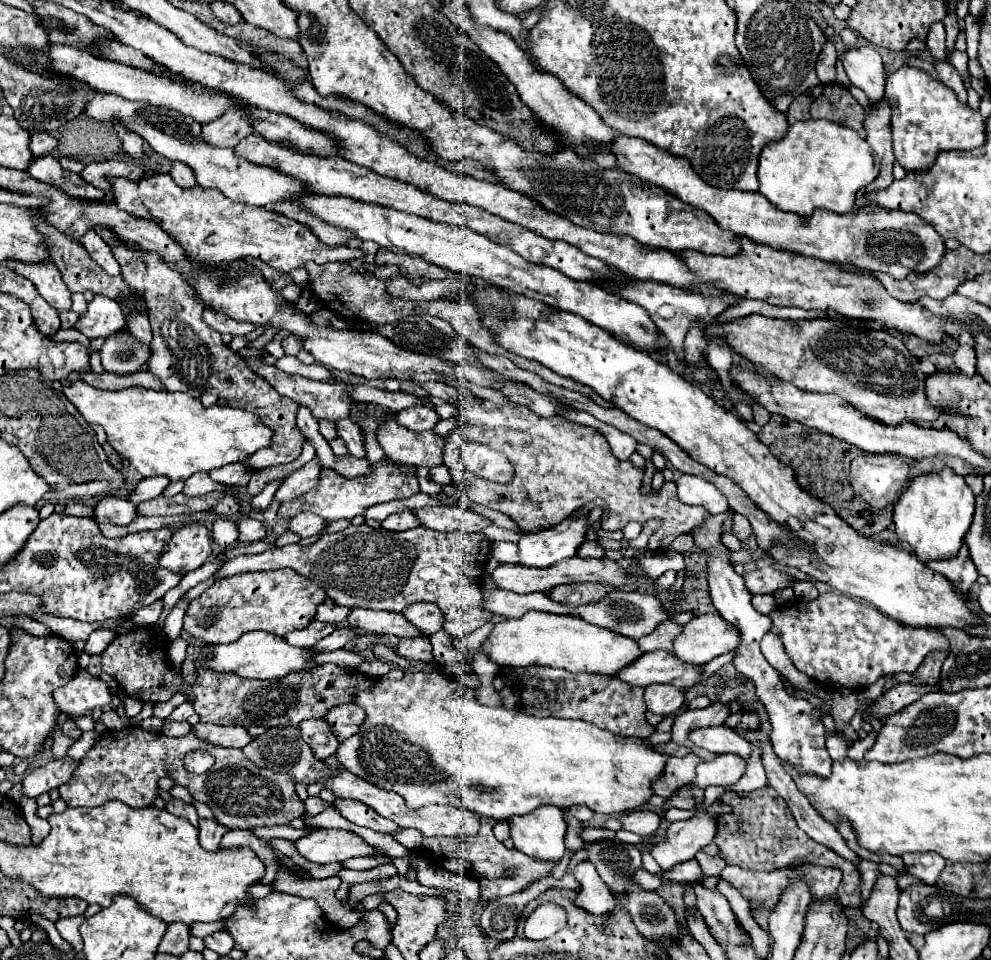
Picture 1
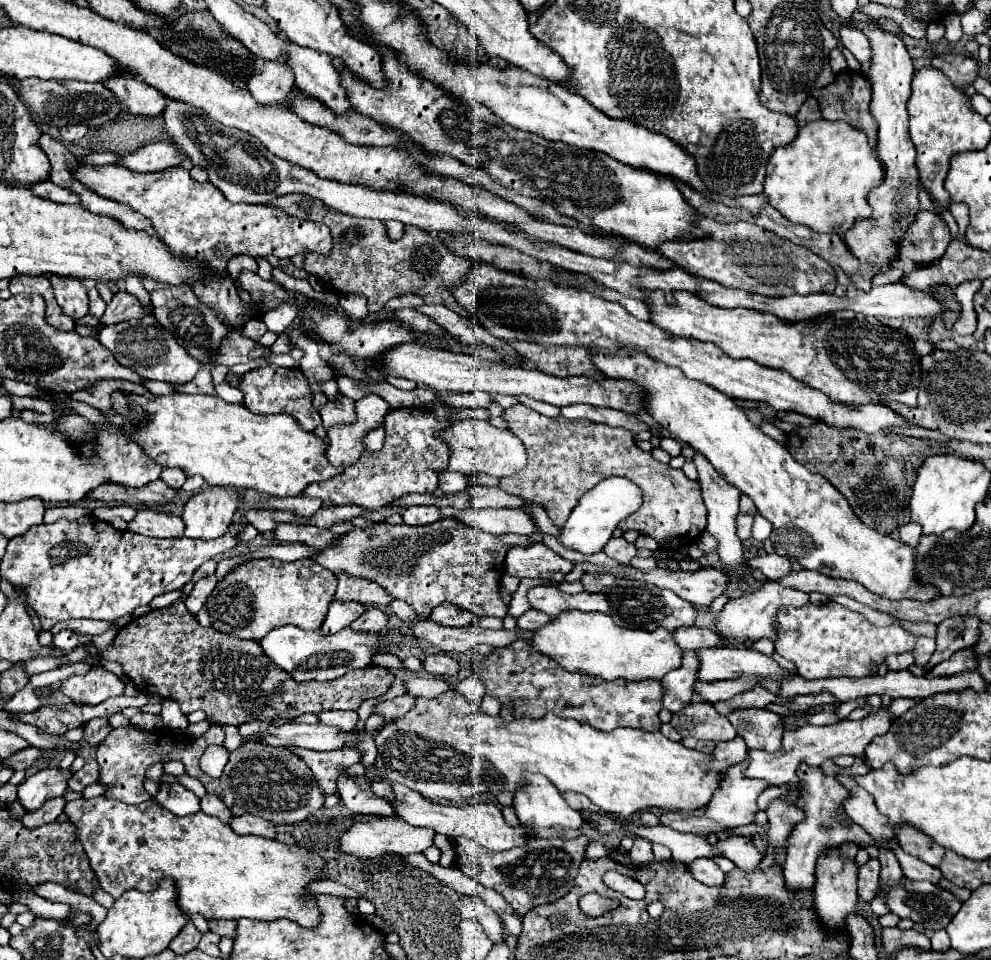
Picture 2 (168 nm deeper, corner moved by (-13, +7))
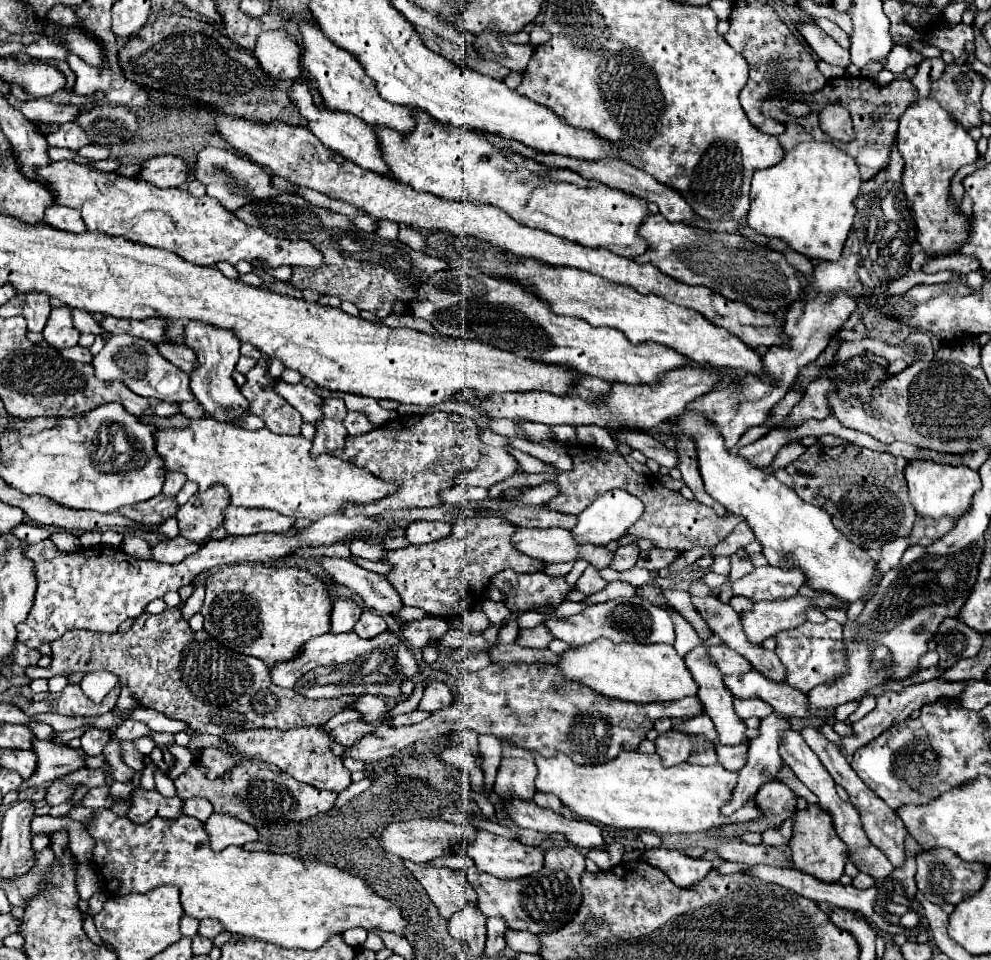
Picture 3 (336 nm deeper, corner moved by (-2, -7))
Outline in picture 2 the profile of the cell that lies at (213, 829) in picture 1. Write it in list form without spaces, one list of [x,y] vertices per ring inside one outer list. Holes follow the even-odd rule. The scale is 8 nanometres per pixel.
[[[207,793],[205,797],[201,797],[201,811],[211,817],[217,817],[221,821],[229,821],[229,817],[231,817],[231,811],[225,807],[221,797],[217,797],[215,793]]]

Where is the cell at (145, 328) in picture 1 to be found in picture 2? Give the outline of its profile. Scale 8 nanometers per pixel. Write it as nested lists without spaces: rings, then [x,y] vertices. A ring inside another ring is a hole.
[[[127,277],[127,279],[123,279],[123,285],[125,285],[125,291],[127,293],[131,293],[131,295],[135,295],[143,305],[145,305],[145,309],[151,313],[153,311],[153,305],[151,305],[151,299],[149,299],[149,293],[145,291],[145,287],[141,285],[141,281],[137,279],[137,277]]]

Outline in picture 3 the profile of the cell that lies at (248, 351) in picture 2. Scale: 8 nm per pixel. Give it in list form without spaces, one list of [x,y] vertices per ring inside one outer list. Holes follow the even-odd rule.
[[[160,343],[158,349],[162,351],[162,355],[174,363],[178,369],[182,369],[186,375],[194,373],[194,365],[196,365],[196,353],[190,347],[174,347],[170,343]]]

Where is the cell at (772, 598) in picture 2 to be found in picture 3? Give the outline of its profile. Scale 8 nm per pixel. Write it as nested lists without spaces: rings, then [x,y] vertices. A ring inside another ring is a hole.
[[[800,595],[778,599],[778,601],[756,601],[750,611],[740,613],[740,623],[752,645],[760,645],[774,633],[784,629],[794,629],[806,621],[804,609],[814,605],[818,609],[828,609],[830,603],[838,603],[832,595],[822,595],[816,599],[806,599]]]

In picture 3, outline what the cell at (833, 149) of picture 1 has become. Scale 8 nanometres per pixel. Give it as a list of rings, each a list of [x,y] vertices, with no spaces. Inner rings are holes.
[[[820,141],[798,143],[792,151],[786,151],[784,159],[778,165],[754,171],[752,191],[750,191],[752,205],[746,221],[750,227],[756,227],[756,231],[762,235],[782,237],[794,251],[802,255],[834,261],[840,259],[844,241],[852,231],[854,215],[856,215],[854,201],[860,195],[862,195],[862,179],[856,161],[850,155],[846,155],[842,149],[838,149],[832,143],[820,143]]]

